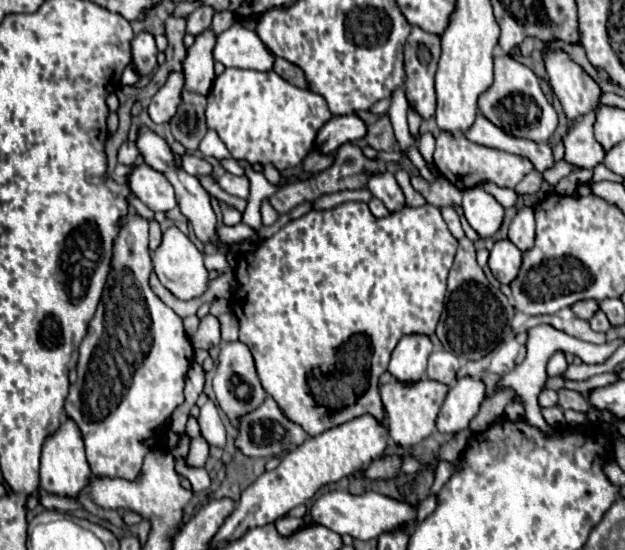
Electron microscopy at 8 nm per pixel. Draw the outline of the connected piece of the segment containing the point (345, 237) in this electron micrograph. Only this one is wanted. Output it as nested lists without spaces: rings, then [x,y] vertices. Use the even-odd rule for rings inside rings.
[[[344,202],[344,204],[340,204],[332,210],[310,210],[302,218],[296,218],[296,220],[288,222],[286,226],[282,226],[270,238],[264,238],[254,254],[246,252],[246,254],[238,256],[238,264],[236,264],[236,270],[234,270],[236,278],[238,278],[238,292],[236,292],[236,296],[232,296],[232,310],[234,310],[238,324],[240,324],[240,342],[244,342],[250,348],[264,390],[278,402],[282,412],[292,422],[300,424],[310,436],[318,436],[328,428],[334,428],[338,424],[344,424],[344,422],[354,420],[358,416],[364,416],[364,414],[370,414],[378,422],[384,422],[384,408],[382,408],[382,402],[380,402],[378,387],[379,377],[386,371],[386,364],[389,363],[392,351],[396,348],[400,338],[410,336],[410,334],[426,334],[426,336],[434,334],[440,312],[442,312],[444,294],[446,294],[446,276],[448,276],[448,270],[452,266],[456,246],[458,246],[458,242],[450,234],[450,230],[446,228],[446,222],[442,220],[442,214],[436,206],[430,206],[430,204],[420,206],[420,208],[404,206],[400,212],[392,212],[388,218],[374,218],[372,212],[368,210],[366,202]],[[356,334],[366,334],[372,342],[372,362],[368,366],[368,386],[362,394],[356,396],[356,402],[352,406],[344,406],[344,408],[340,408],[340,414],[338,412],[332,414],[326,406],[318,404],[318,398],[316,398],[314,388],[312,388],[312,382],[316,382],[316,380],[312,376],[314,376],[314,372],[320,372],[320,376],[324,376],[324,378],[338,374],[340,372],[340,348]]]

